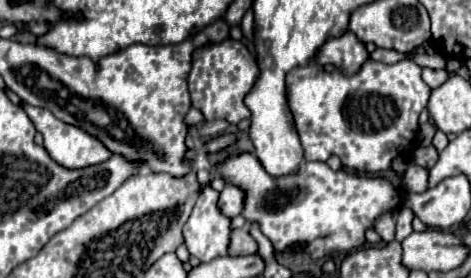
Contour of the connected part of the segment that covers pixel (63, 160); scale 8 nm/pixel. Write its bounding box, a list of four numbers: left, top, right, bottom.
[23,104,113,168]

